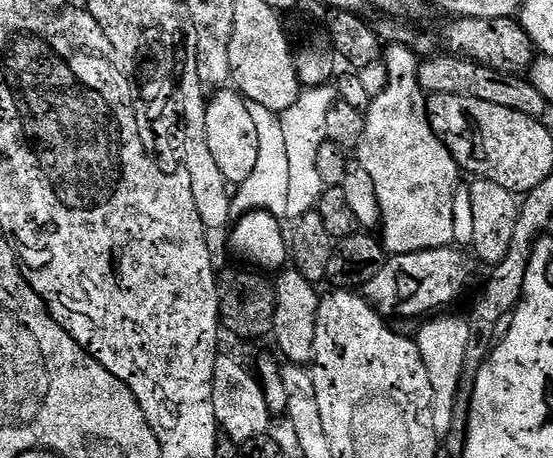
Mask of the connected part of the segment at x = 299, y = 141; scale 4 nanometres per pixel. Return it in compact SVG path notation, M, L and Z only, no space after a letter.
M333 83L306 88L287 107L285 113L280 114L283 127L283 143L287 147L287 167L291 170L291 179L287 182L287 211L285 217L300 219L309 212L316 210L320 203L321 194L326 190L323 179L319 175L319 167L315 167L315 159L319 156L319 147L325 142L327 131L327 111L339 100L337 86Z

